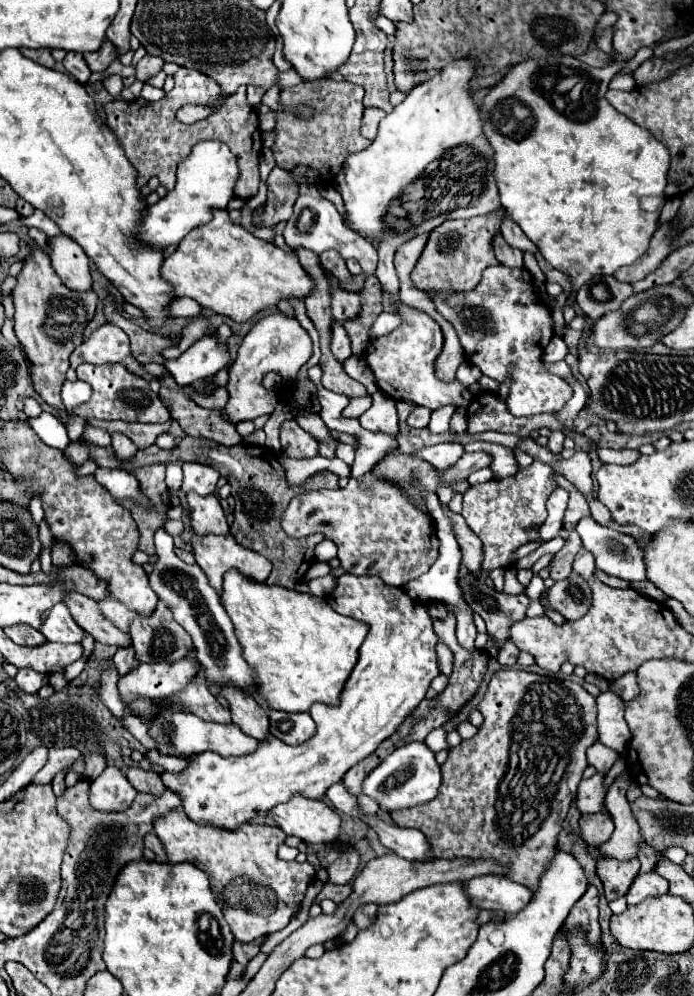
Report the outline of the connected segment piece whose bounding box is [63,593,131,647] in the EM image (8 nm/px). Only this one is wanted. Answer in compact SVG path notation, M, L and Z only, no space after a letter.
M71 593L65 597L63 601L73 619L99 643L103 645L115 645L115 647L131 647L131 639L129 633L121 631L119 627L115 627L113 623L109 623L109 619L105 619L105 615L101 615L101 609L97 607L95 599L89 599L81 593Z

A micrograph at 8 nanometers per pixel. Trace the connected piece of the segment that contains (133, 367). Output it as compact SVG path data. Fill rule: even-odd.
M103 325L97 331L91 333L89 339L85 339L73 353L71 353L71 367L77 367L81 363L95 363L95 365L103 365L103 363L121 363L125 367L129 367L129 371L133 371L135 375L147 379L147 381L161 381L159 377L147 373L131 355L129 351L129 339L127 335L115 327L115 325Z

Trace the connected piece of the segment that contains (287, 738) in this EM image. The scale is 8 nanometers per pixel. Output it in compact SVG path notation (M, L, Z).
M271 711L271 735L285 741L287 745L301 745L313 737L315 723L309 713L285 713Z

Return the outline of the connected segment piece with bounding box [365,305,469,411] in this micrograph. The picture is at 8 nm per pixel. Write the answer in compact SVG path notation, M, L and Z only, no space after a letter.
M403 305L397 315L403 319L403 323L393 333L371 339L365 349L365 361L369 363L379 389L393 399L413 401L415 405L427 407L431 411L445 405L467 407L469 401L463 403L465 387L459 381L445 383L435 375L435 359L443 351L441 327L429 315L407 305Z

